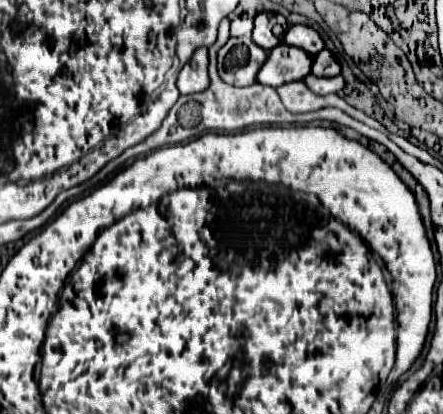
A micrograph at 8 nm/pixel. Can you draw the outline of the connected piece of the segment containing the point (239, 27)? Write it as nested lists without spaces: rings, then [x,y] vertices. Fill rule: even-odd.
[[[236,18],[230,26],[232,36],[250,36],[252,34],[252,20],[250,18]]]

